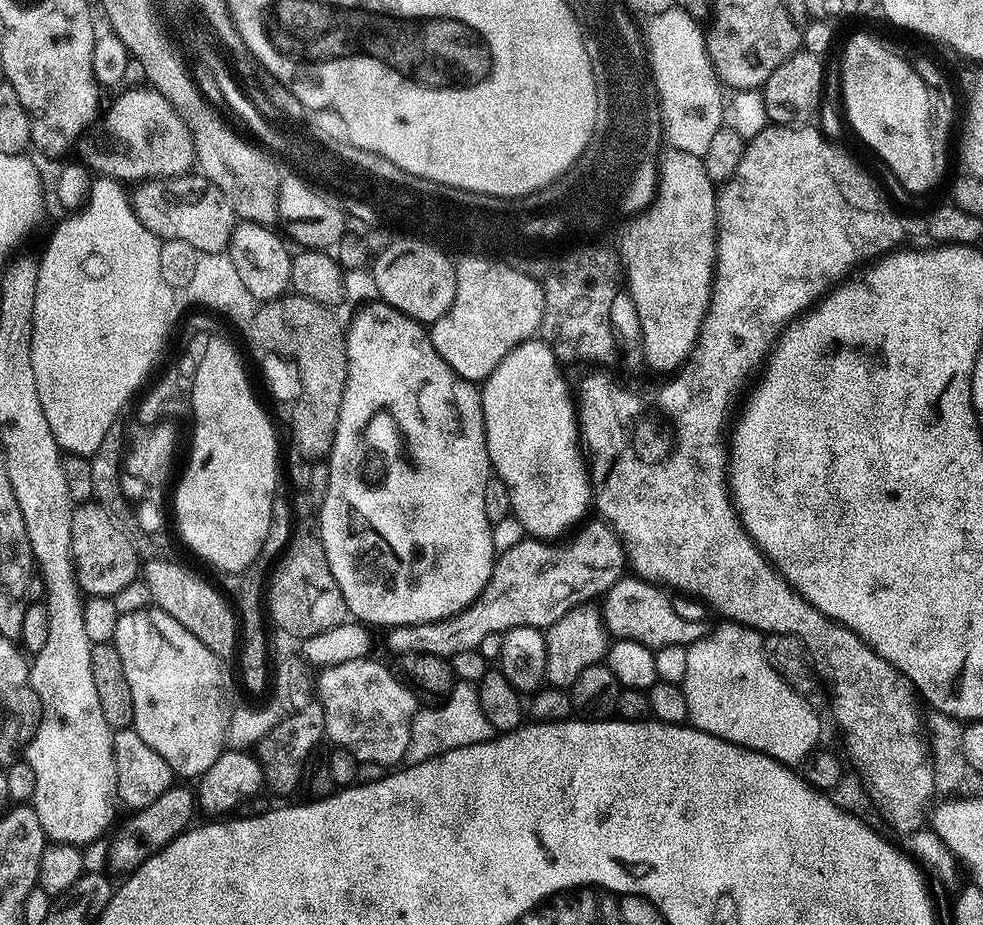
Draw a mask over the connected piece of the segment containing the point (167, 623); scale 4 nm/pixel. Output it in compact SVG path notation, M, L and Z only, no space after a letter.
M155 606L143 608L134 614L121 615L118 618L114 643L123 660L134 698L132 728L142 738L142 742L146 742L146 746L158 750L158 754L166 758L177 777L203 776L226 751L228 727L234 709L234 676L233 673L232 676L228 673L228 668L224 665L227 663L221 657L215 656L202 642L198 642L198 638L194 638L194 634L190 634L190 630L182 626L182 622L174 622L170 614Z

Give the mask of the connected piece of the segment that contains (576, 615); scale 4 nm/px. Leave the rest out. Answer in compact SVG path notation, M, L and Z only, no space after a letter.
M595 603L579 604L544 632L546 642L546 680L553 688L571 689L573 682L590 666L601 663L608 655L610 637L604 625L604 613Z

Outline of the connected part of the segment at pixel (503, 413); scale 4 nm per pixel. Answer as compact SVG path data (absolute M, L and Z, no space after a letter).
M543 338L524 340L514 350L510 350L502 362L498 362L498 366L479 389L486 450L495 479L501 480L506 486L514 520L516 516L517 522L532 538L558 538L575 529L589 515L588 508L590 512L590 501L594 496L590 468L581 448L578 408L573 393L572 396L568 393L568 384L559 367L561 365L554 350Z

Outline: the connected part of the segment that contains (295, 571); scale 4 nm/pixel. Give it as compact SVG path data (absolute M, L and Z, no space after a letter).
M293 535L287 548L275 561L271 576L272 581L269 579L266 584L266 612L271 623L273 620L286 635L297 636L296 640L301 642L349 619L342 590L338 590L338 582L334 582L334 573L326 560L326 550L319 535Z

